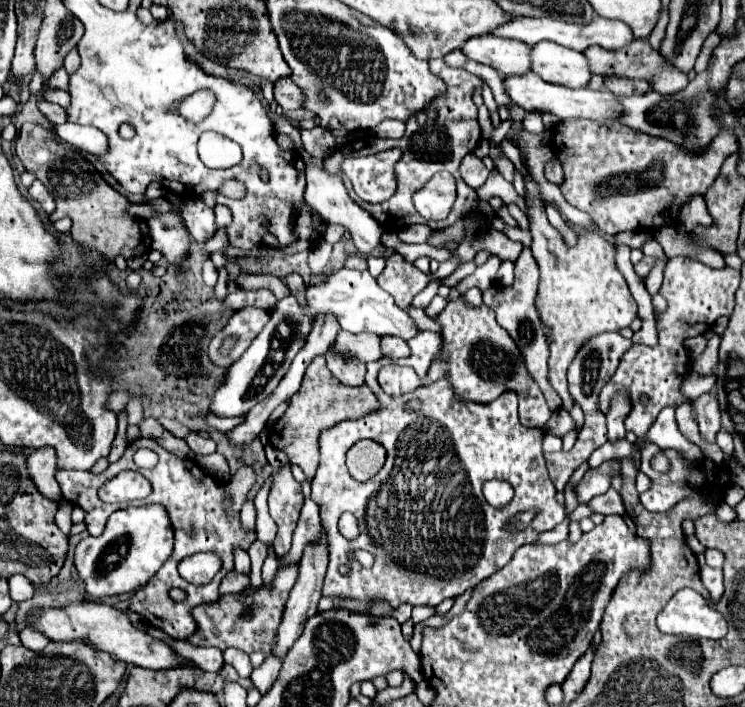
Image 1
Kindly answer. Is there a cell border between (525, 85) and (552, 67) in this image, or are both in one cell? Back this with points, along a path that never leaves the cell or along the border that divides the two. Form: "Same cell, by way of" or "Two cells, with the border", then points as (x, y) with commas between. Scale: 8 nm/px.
Two cells, with the border (531, 71), (550, 84), (573, 89), (586, 87)

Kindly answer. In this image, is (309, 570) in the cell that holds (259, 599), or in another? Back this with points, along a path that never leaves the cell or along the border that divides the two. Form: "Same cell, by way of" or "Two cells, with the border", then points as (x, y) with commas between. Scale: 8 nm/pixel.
Two cells, with the border (273, 653), (286, 602), (299, 576), (299, 563), (297, 561)

